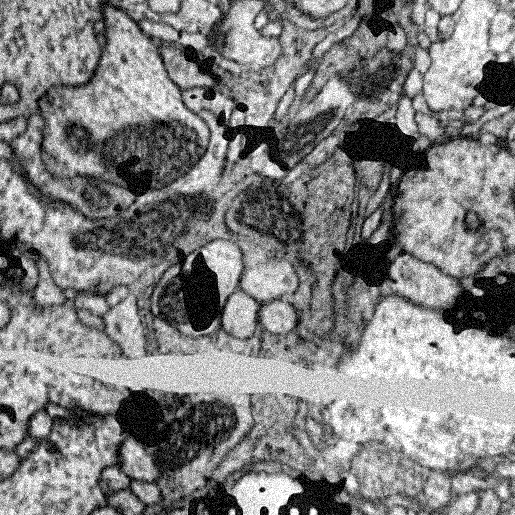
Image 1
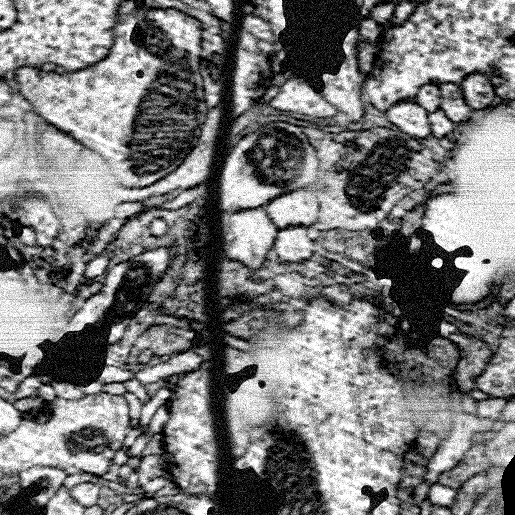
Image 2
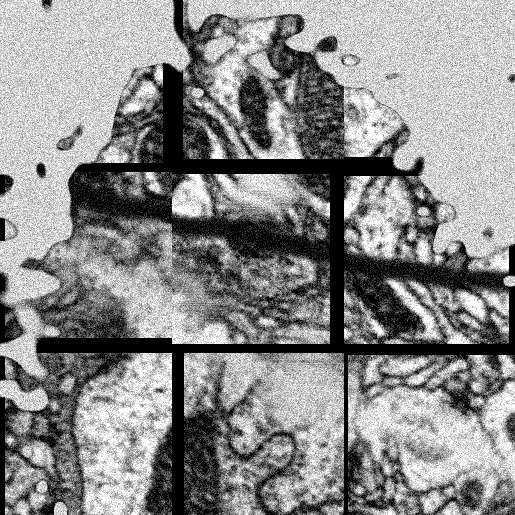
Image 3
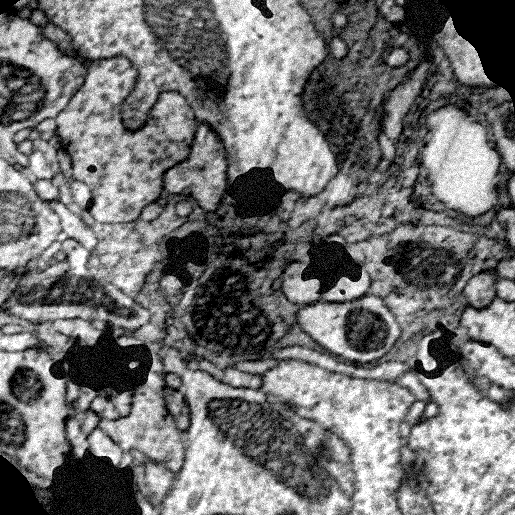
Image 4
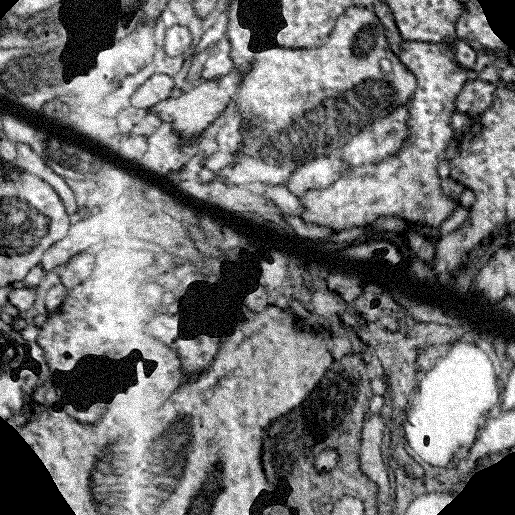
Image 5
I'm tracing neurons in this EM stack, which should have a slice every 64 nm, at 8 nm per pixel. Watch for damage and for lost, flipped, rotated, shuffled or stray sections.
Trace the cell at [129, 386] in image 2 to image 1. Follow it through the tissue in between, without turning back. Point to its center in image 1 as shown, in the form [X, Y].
[427, 125]

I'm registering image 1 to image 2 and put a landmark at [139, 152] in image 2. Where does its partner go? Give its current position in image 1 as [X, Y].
[177, 136]

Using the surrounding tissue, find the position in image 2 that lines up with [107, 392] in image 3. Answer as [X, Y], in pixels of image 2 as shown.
[374, 397]

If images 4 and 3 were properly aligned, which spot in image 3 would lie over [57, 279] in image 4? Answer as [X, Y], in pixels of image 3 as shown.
[400, 338]

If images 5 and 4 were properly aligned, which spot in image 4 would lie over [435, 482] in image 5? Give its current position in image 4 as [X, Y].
[472, 105]

